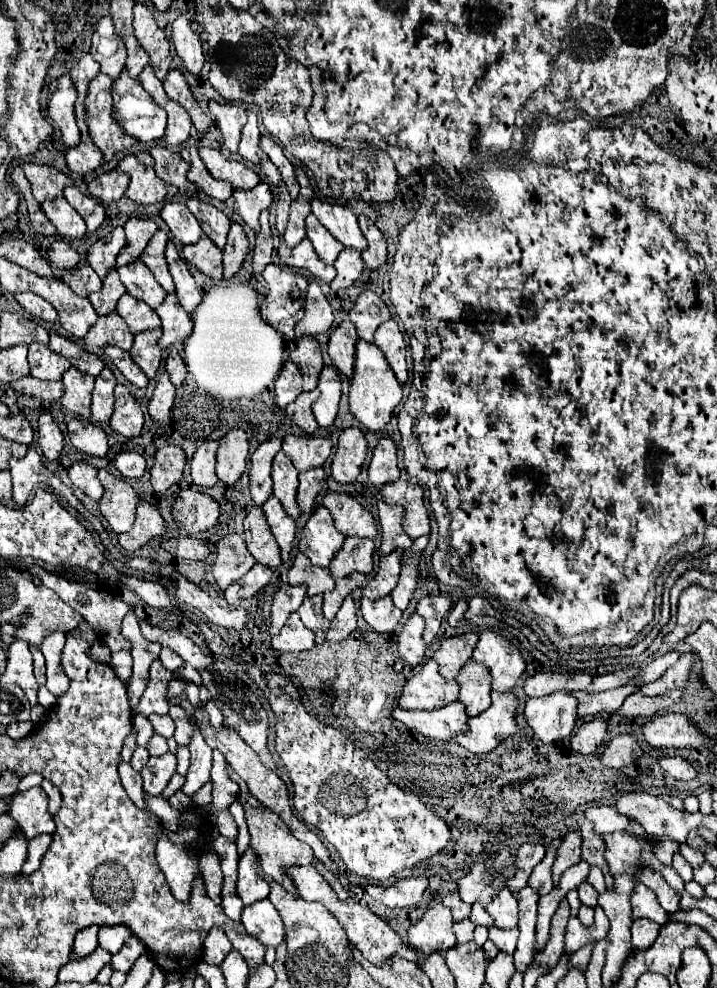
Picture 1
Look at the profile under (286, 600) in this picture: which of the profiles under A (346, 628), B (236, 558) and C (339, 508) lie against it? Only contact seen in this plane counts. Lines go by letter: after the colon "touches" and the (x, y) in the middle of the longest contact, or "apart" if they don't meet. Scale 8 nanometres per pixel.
A: apart
B: apart
C: apart

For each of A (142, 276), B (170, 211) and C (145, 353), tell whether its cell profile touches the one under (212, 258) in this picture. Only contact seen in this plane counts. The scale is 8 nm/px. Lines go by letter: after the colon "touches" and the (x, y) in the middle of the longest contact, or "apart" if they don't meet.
A: apart
B: touches (193, 242)
C: apart

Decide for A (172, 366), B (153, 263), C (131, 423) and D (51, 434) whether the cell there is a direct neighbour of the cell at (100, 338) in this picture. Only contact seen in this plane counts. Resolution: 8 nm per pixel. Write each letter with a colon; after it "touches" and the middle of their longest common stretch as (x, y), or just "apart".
A: apart
B: apart
C: apart
D: apart

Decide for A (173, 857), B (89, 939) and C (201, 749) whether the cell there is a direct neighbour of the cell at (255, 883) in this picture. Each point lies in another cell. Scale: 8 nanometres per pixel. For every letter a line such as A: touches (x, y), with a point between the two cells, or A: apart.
A: apart
B: apart
C: apart

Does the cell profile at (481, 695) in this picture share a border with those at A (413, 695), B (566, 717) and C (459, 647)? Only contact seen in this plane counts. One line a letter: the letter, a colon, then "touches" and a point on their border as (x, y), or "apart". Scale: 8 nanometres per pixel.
A: touches (459, 688)
B: apart
C: touches (462, 668)

